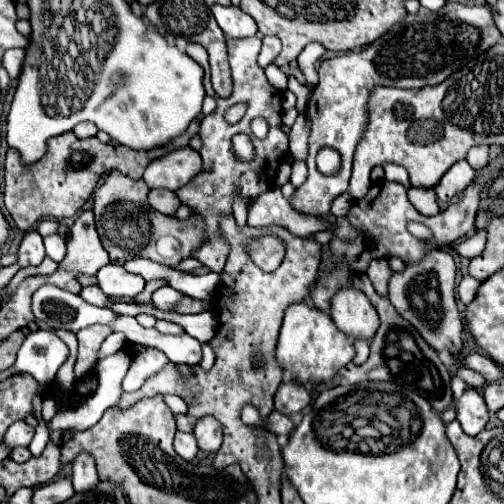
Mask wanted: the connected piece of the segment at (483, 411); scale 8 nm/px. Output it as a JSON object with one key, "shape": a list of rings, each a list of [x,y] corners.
{"shape":[[[468,388],[460,400],[458,400],[458,422],[462,424],[462,430],[468,436],[476,436],[482,432],[488,424],[488,408],[484,404],[484,398],[474,390]]]}

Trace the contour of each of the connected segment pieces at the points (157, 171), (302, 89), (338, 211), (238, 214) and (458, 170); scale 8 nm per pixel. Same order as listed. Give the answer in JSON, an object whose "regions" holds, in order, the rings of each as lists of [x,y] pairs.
{"regions":[[[[184,146],[184,148],[168,152],[162,158],[152,160],[152,164],[148,164],[142,180],[150,188],[178,190],[184,184],[188,184],[188,180],[192,176],[196,176],[200,172],[200,168],[202,168],[200,154],[196,150],[192,150],[190,146]]],[[[290,78],[288,90],[292,90],[296,94],[296,110],[298,112],[304,112],[306,110],[306,104],[310,100],[310,88],[308,86],[302,86],[296,78]]],[[[345,192],[332,202],[330,213],[336,217],[345,216],[349,212],[352,202],[353,197],[348,192]]],[[[236,196],[236,202],[234,202],[234,206],[232,206],[232,214],[234,214],[234,218],[236,218],[236,222],[238,222],[240,226],[244,226],[244,224],[246,224],[248,204],[244,202],[244,198],[242,198],[242,196]]],[[[460,160],[440,178],[440,182],[434,186],[434,192],[438,200],[448,202],[458,192],[464,192],[474,182],[474,178],[476,178],[476,170],[466,160]]]]}

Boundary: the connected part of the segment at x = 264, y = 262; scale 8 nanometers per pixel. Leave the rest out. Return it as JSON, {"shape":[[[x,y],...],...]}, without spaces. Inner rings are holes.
{"shape":[[[260,236],[246,242],[248,256],[263,271],[272,272],[284,258],[284,242],[278,236]]]}

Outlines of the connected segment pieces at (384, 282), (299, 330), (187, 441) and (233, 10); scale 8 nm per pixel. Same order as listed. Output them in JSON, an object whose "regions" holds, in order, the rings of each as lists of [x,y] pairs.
{"regions":[[[[380,258],[380,260],[372,260],[366,268],[366,274],[370,278],[370,282],[374,284],[376,292],[380,296],[386,296],[388,294],[388,280],[392,276],[392,270],[388,266],[388,260],[386,258]]],[[[296,302],[286,308],[276,348],[276,360],[292,376],[292,380],[296,380],[298,384],[304,384],[308,380],[328,382],[342,366],[352,362],[354,354],[356,352],[352,346],[352,338],[344,336],[332,324],[326,312],[310,308],[306,302]]],[[[176,432],[174,438],[174,450],[184,458],[184,460],[192,460],[198,454],[198,444],[192,432]]],[[[214,4],[212,14],[218,22],[218,26],[224,30],[226,36],[230,38],[246,38],[246,36],[256,36],[258,26],[252,16],[242,12],[238,6],[220,6]]]]}

